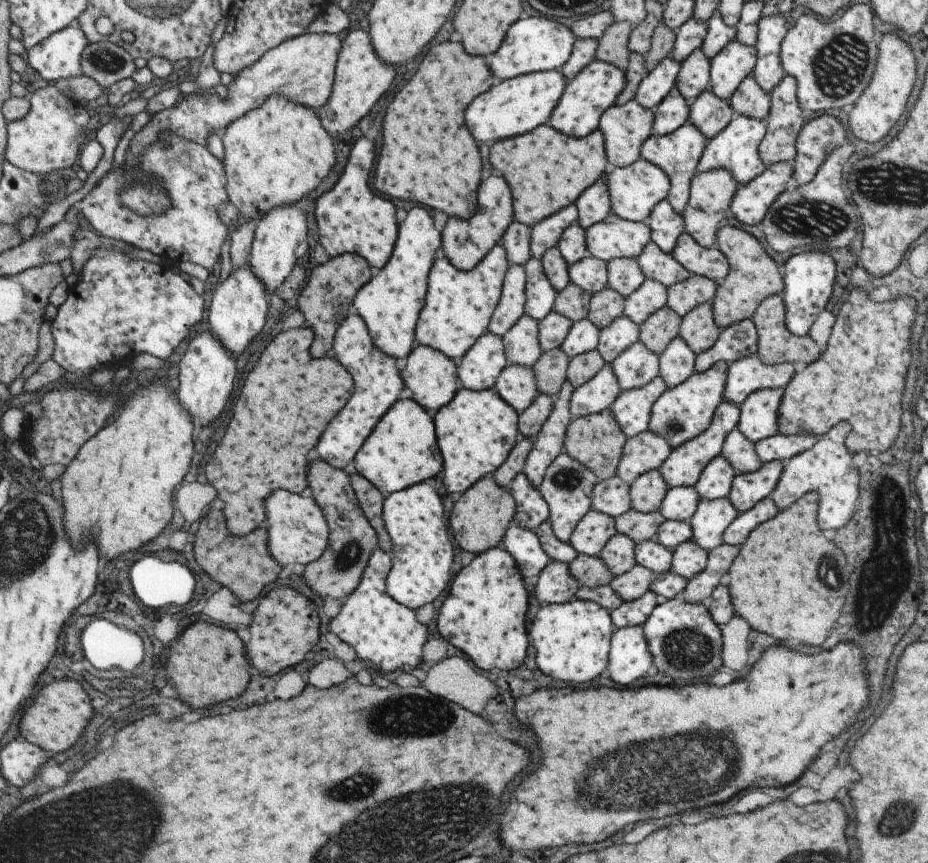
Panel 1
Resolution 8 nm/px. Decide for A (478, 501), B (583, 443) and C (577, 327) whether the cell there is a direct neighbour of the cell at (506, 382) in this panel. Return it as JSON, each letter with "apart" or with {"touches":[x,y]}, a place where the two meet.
{"A":"apart","B":"apart","C":"apart"}

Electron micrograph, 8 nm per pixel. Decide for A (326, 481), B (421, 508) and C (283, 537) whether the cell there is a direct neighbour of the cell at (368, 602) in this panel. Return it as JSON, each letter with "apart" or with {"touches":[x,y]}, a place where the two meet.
{"A":{"touches":[360,575]},"B":{"touches":[388,592]},"C":"apart"}

